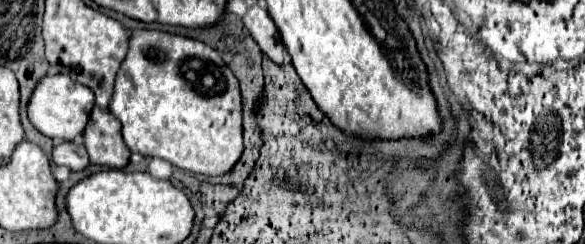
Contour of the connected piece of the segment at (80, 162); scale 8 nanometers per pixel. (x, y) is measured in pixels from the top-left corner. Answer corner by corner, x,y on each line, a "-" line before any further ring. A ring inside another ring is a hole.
71,140
53,146
53,162
67,166
69,170
83,170
89,164
89,156
79,140

